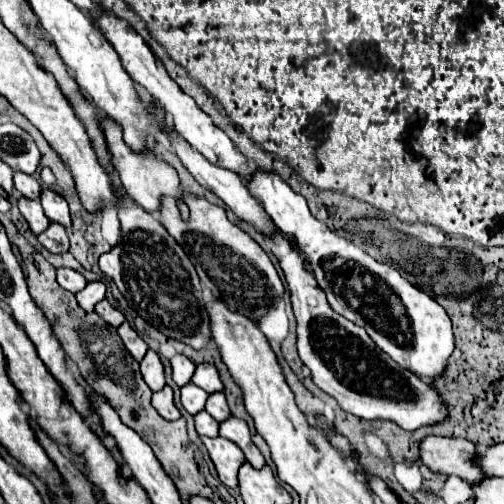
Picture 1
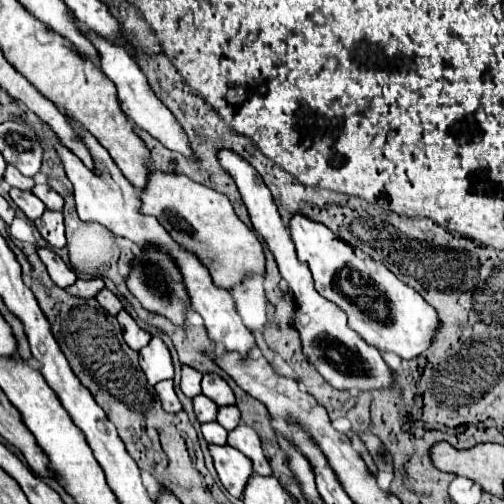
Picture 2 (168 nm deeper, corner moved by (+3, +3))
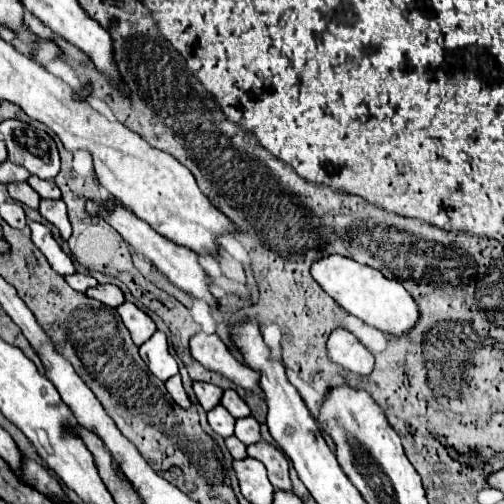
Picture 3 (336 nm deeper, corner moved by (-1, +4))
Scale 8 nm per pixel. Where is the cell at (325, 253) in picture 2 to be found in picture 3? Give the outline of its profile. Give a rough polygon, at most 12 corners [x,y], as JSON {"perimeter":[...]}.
{"perimeter":[[327,254],[311,276],[347,312],[395,338],[415,298],[377,268]]}

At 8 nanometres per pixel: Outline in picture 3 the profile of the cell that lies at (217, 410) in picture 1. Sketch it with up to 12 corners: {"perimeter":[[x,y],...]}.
{"perimeter":[[253,416],[235,420],[235,436],[243,444],[259,442],[259,424]]}

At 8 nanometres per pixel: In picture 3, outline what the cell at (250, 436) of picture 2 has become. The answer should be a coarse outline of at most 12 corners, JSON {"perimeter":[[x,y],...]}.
{"perimeter":[[269,442],[247,446],[279,490],[291,490],[289,462]]}

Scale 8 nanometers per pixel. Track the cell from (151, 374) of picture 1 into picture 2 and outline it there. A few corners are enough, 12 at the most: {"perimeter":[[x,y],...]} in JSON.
{"perimeter":[[161,337],[139,351],[149,385],[173,377],[173,361]]}

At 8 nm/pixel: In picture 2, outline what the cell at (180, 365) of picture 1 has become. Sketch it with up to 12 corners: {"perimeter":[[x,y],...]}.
{"perimeter":[[183,365],[181,391],[189,399],[203,393],[199,371]]}

